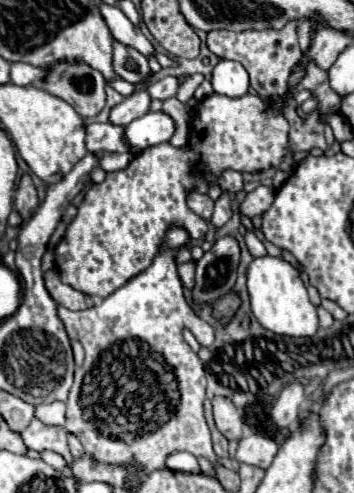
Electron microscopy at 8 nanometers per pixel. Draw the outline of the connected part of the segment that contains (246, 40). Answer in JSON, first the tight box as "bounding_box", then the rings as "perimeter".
{"bounding_box":[207,24,303,98],"perimeter":[[[287,24],[281,32],[229,32],[229,30],[217,30],[207,34],[207,46],[213,54],[219,58],[235,60],[245,66],[251,78],[251,88],[261,98],[277,98],[283,96],[289,88],[289,76],[301,64],[303,52],[297,44],[297,24]]]}

